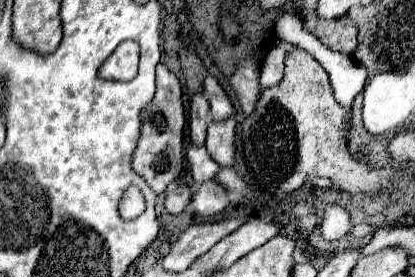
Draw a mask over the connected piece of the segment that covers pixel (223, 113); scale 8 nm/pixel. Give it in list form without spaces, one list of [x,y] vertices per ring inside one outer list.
[[[206,77],[204,81],[204,93],[210,101],[210,115],[212,121],[226,121],[234,115],[234,105],[228,97],[228,93],[222,89],[222,85],[214,77]]]

